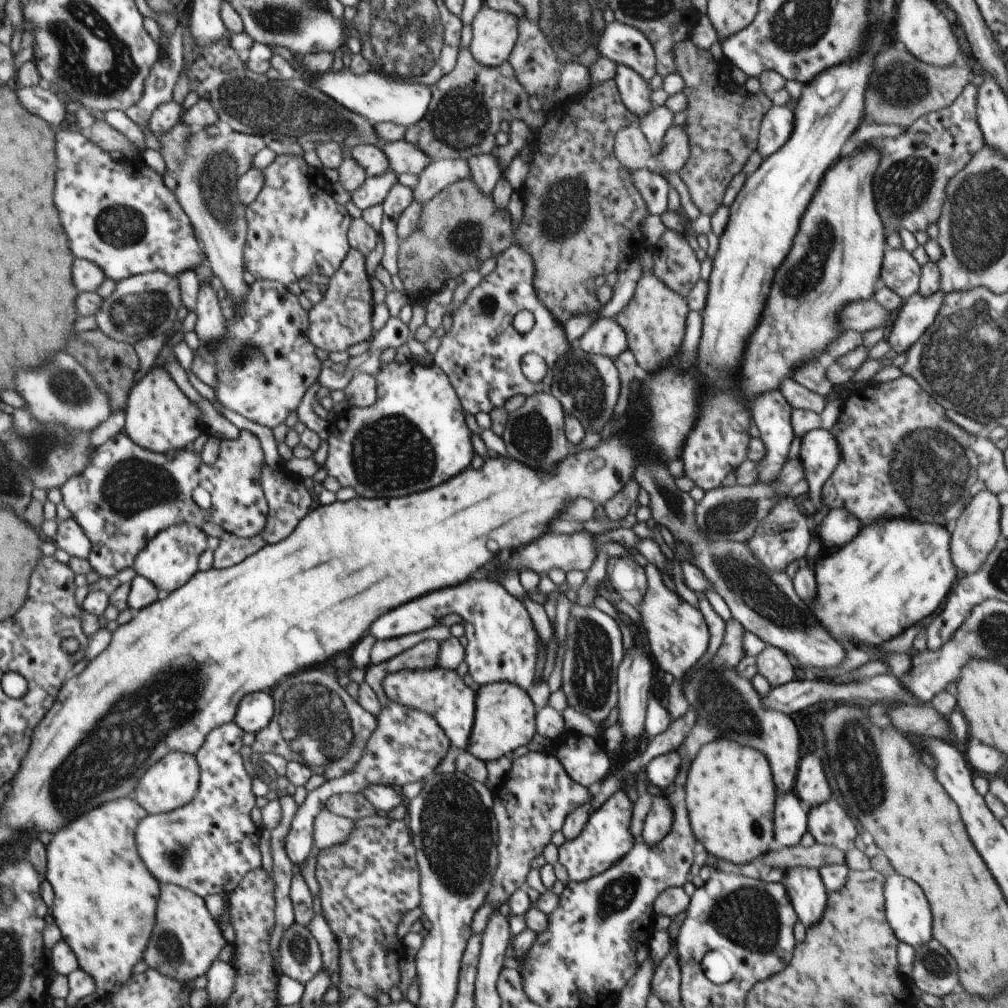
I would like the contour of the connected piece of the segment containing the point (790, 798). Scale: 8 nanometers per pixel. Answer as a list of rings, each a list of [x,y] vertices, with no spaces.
[[[778,792],[774,808],[774,840],[776,848],[799,845],[807,832],[808,813],[794,792]]]

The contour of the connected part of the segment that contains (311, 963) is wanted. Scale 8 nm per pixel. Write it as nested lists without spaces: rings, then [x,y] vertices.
[[[292,924],[282,934],[278,952],[283,975],[302,982],[305,986],[309,985],[316,972],[320,972],[323,968],[318,942],[309,928],[304,928],[300,924]]]

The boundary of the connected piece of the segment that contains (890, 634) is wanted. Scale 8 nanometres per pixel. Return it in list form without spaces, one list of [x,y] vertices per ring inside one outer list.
[[[894,518],[894,520],[886,520],[886,522],[876,522],[876,524],[868,524],[868,526],[862,526],[860,533],[856,534],[847,544],[844,544],[842,548],[838,549],[838,552],[830,554],[826,559],[818,560],[815,564],[813,571],[815,572],[815,580],[817,585],[816,600],[809,604],[810,608],[814,612],[818,622],[824,624],[824,628],[830,632],[830,636],[836,636],[836,640],[846,646],[882,646],[882,642],[888,642],[892,638],[897,638],[903,634],[907,628],[918,624],[918,622],[928,618],[934,611],[946,600],[948,594],[952,591],[957,583],[956,578],[956,566],[952,563],[951,556],[951,534],[947,528],[942,528],[942,525],[928,521],[920,522],[908,522],[908,520],[902,520],[902,518]]]

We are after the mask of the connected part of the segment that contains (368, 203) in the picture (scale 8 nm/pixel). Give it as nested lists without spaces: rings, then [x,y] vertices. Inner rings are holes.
[[[394,171],[376,177],[367,177],[362,186],[352,192],[351,201],[356,208],[362,210],[372,206],[382,205],[390,188],[398,182],[398,175]]]

